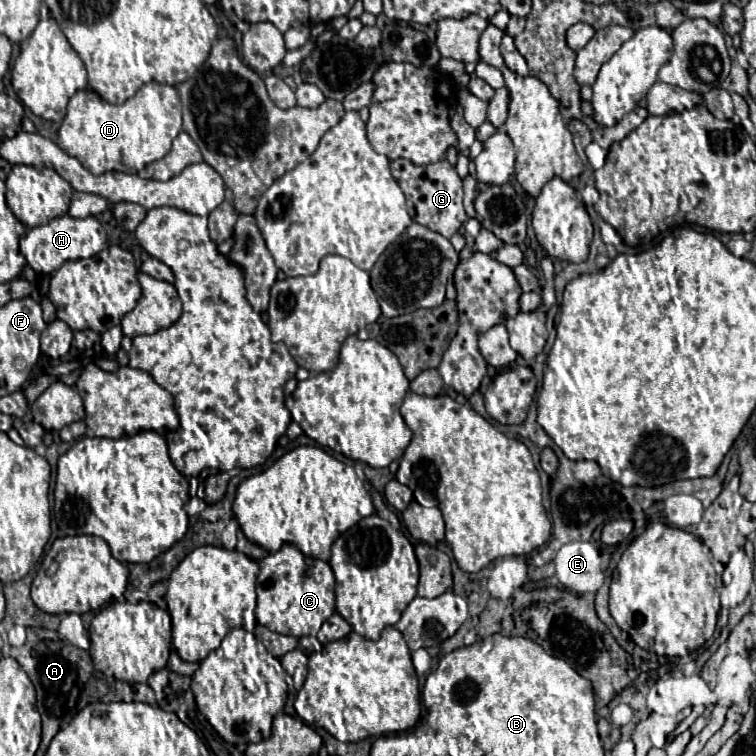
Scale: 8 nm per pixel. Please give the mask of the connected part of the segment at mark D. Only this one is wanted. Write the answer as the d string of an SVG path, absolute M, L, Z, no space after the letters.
M147 83L123 105L111 105L105 99L101 99L93 89L81 89L69 99L67 115L57 131L57 145L67 155L75 157L93 175L101 175L107 171L139 173L145 165L169 153L171 141L179 135L179 131L181 131L181 101L179 101L177 89L171 85Z

